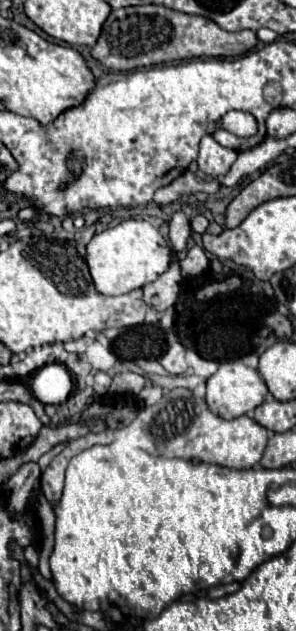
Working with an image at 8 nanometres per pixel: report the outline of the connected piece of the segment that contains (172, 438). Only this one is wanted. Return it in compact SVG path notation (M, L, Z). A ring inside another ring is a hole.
M172 389L166 391L166 395L150 407L144 407L138 417L128 425L128 427L118 427L118 429L106 429L100 433L88 433L78 439L70 439L68 445L60 455L52 459L48 469L42 475L42 489L48 497L48 501L54 505L60 499L62 485L64 485L64 471L68 461L82 453L84 449L92 445L104 445L112 443L118 439L132 441L136 447L152 453L152 455L162 455L162 457L182 457L188 461L204 461L204 463L216 463L224 465L230 469L252 469L260 463L264 447L268 443L268 429L256 423L252 417L242 415L236 419L222 419L214 415L204 399L194 401L192 391L188 389Z

